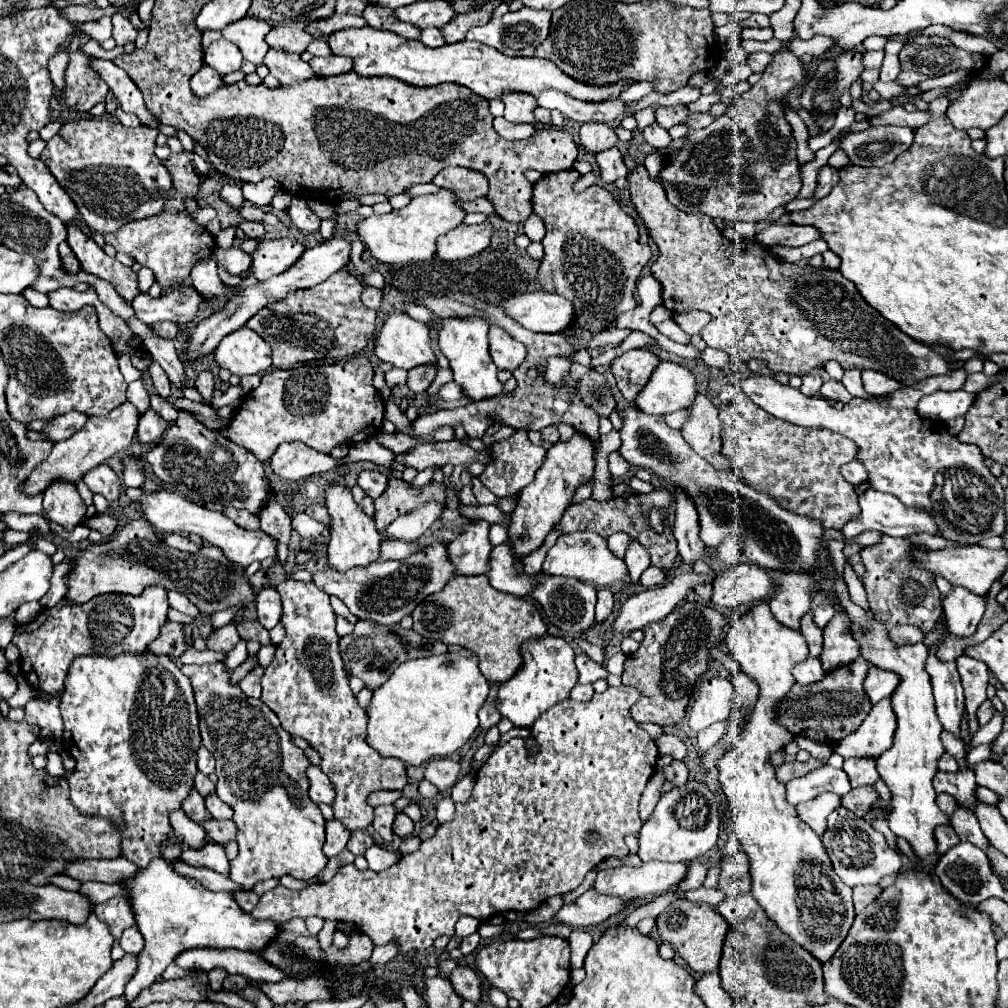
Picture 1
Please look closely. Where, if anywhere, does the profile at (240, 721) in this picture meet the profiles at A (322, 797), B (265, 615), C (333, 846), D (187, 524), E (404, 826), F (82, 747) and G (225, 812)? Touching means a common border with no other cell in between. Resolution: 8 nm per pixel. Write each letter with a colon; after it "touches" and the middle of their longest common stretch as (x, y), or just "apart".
A: touches (308, 786)
B: apart
C: touches (324, 841)
D: apart
E: apart
F: touches (194, 701)
G: touches (225, 803)

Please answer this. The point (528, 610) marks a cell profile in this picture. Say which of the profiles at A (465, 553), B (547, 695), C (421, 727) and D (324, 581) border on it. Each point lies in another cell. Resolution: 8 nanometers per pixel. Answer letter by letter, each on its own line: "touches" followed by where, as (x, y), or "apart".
A: touches (471, 575)
B: touches (522, 657)
C: touches (478, 660)
D: touches (433, 593)

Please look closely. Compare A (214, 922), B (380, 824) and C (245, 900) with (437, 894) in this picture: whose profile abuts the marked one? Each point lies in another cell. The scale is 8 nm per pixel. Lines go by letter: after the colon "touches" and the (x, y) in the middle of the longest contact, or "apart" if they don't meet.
A: touches (264, 919)
B: apart
C: touches (255, 904)

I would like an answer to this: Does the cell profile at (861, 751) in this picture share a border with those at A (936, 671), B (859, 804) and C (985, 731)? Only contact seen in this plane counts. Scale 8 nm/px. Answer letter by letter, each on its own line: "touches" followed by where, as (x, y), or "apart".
A: apart
B: apart
C: apart

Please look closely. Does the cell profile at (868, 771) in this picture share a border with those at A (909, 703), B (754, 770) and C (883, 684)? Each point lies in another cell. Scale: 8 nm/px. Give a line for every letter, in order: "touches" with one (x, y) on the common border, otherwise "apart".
A: touches (876, 769)
B: apart
C: apart

